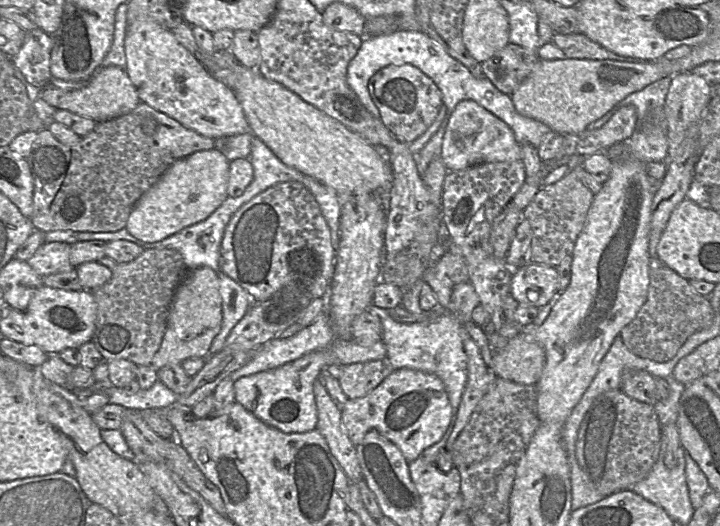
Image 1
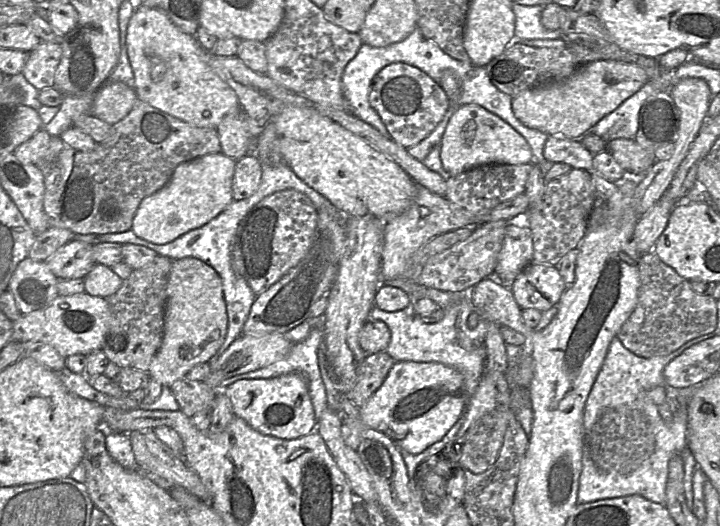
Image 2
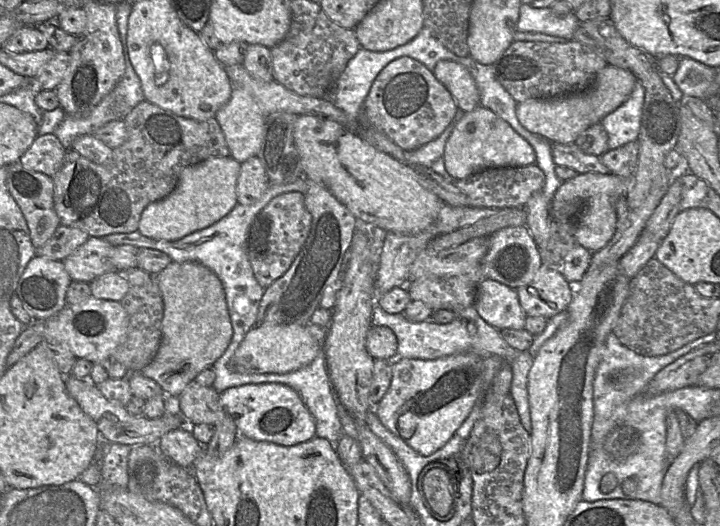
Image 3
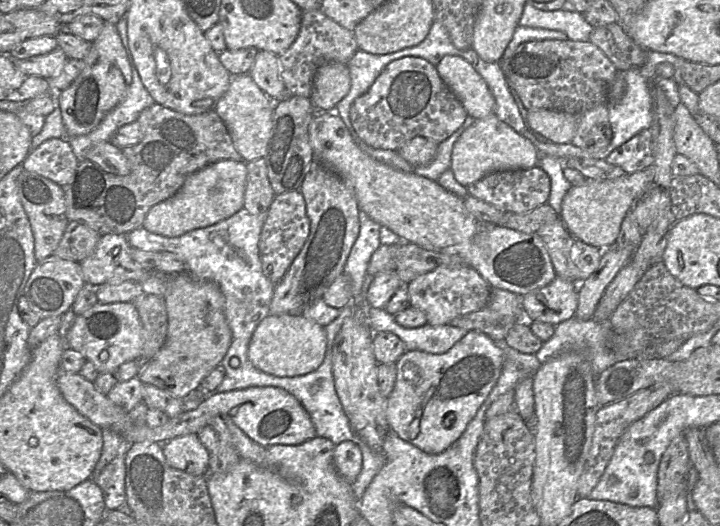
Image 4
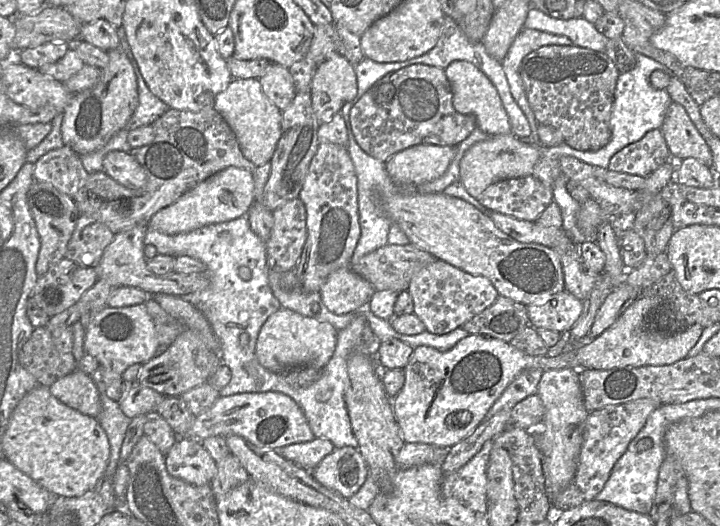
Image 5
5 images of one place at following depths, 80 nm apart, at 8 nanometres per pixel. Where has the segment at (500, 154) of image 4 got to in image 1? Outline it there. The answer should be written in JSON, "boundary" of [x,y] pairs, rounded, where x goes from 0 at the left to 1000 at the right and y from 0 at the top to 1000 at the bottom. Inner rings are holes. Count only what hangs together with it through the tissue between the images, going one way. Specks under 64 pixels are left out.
{"boundary":[[[643,190],[624,219],[613,302],[622,325],[639,325],[669,310],[724,306],[724,274],[703,234],[660,192]]]}

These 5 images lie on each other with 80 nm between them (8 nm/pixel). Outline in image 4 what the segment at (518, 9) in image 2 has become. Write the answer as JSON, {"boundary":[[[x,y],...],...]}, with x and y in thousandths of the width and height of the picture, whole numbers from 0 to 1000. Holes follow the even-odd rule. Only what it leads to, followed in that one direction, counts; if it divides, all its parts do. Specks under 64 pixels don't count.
{"boundary":[[[731,8],[721,49],[783,63],[790,76],[818,80],[824,57],[810,29],[799,21],[753,21]]]}

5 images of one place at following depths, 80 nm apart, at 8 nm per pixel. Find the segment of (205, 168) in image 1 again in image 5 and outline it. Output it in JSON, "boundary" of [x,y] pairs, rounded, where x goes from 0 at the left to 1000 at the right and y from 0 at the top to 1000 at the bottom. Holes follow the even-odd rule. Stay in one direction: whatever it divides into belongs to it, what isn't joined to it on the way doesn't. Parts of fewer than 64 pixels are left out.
{"boundary":[[[321,316],[275,348],[240,388],[217,403],[208,414],[206,432],[233,447],[264,441],[340,411],[353,382],[351,331],[342,321]]]}

